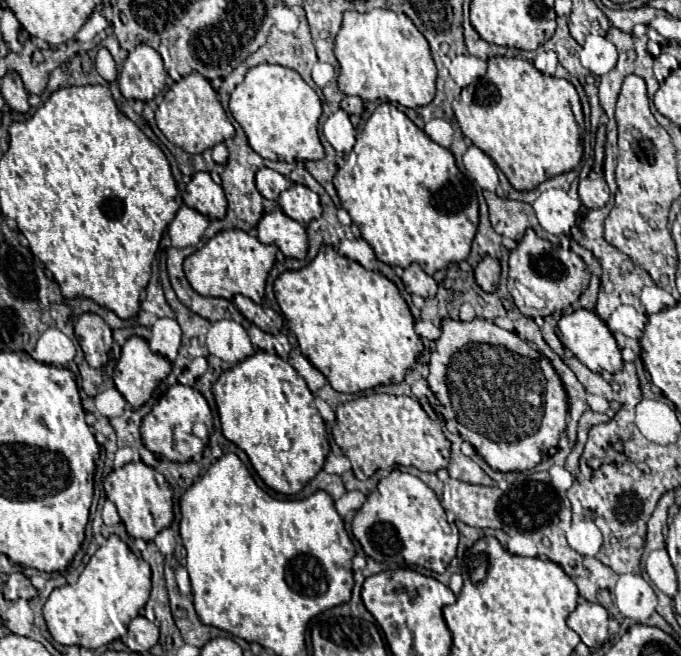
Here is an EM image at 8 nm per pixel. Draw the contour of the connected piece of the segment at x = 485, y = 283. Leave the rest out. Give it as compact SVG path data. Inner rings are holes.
M490 256L482 258L474 274L476 274L476 282L484 292L496 292L500 282L500 264L496 258L490 258Z

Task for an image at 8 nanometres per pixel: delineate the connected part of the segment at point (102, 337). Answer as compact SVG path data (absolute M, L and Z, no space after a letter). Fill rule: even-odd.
M82 314L74 324L80 348L92 368L102 368L110 360L112 330L98 314Z

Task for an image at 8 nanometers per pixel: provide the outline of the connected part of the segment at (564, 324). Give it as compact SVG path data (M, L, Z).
M574 310L568 316L562 316L558 320L558 330L560 330L560 340L562 344L584 364L588 366L592 372L600 374L600 372L610 372L616 374L622 370L622 356L620 356L620 348L610 332L610 328L590 310Z

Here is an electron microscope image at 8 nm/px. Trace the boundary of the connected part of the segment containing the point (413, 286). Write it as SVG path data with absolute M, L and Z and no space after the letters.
M410 264L404 270L402 282L408 294L420 294L422 298L432 298L438 290L438 282L432 276L428 276L418 264Z

